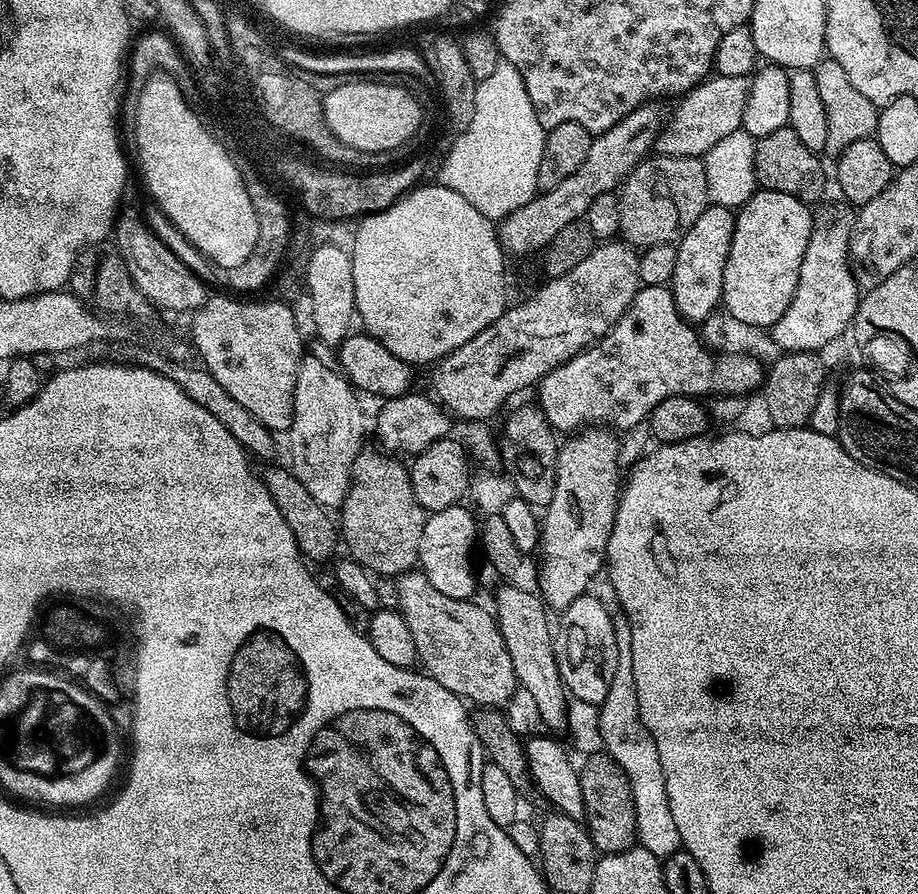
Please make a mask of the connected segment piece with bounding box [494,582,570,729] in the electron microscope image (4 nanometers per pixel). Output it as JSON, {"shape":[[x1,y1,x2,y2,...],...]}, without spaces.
{"shape":[[512,582,501,583,495,589,494,595,496,624,500,628,502,642,506,642,510,662,514,662,517,685,525,688,534,697,545,729,565,727,568,724,570,695,564,687,556,661,557,641,554,639,553,625,548,625,549,609,535,591,527,592,524,588,515,588]]}

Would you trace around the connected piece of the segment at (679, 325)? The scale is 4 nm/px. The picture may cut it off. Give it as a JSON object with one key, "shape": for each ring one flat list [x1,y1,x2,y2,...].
{"shape":[[644,286,641,287,639,292,637,292,636,297,632,299,631,306,622,314,620,321,618,321,618,323,610,329,603,338,596,341,592,347,584,349,583,352,580,352,574,358,570,358,566,361,565,364,556,368,554,380,557,380,557,384,548,384,552,382,544,382,539,385,538,391,540,391,540,400,538,399,538,406,542,411,544,411,544,417,548,419,549,424,551,424,555,431,560,434,572,434,581,426,594,425,606,425,612,430,639,428,649,419,649,417,651,417,654,406,658,406,658,402,662,402,671,396,704,398,704,395,706,395,707,392,712,392,711,394,723,394,724,396,747,396,748,393,755,393,757,389,761,387,762,381,766,375,765,369,763,367,760,369,760,366,762,366,761,361,754,356,732,352,717,354,715,351,709,350,702,343,697,329,680,315,680,311,676,305,676,299,672,297,671,287]]}

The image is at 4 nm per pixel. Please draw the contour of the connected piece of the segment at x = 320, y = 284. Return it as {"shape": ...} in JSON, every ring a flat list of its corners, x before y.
{"shape":[[320,243,313,247,308,264,306,300,312,303,312,324,317,334,332,346,340,345,344,337,353,331,352,320,354,324,356,316,352,254,347,247]]}

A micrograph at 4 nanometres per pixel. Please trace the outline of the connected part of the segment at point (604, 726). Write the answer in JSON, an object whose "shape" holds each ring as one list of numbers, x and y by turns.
{"shape":[[601,570,594,578,590,578,590,586,587,595,593,596,600,602,606,610,606,614,612,616,614,637,618,646,618,664,614,673,614,680,610,683,610,688,606,693,606,698,598,707,600,710,600,729,602,730,603,751,622,766,626,778,630,782,630,790,634,794,634,812,636,814,636,838,639,847,650,850,650,854,666,858,670,854,681,851,680,835,678,825,674,823,674,814,670,814,670,798,666,794,666,778,662,770,662,758,658,758,658,746,646,730,646,726,640,717,638,710,638,690,634,690,634,642,630,639,630,622,618,602,618,590,614,590,614,582,610,582,607,571]]}

